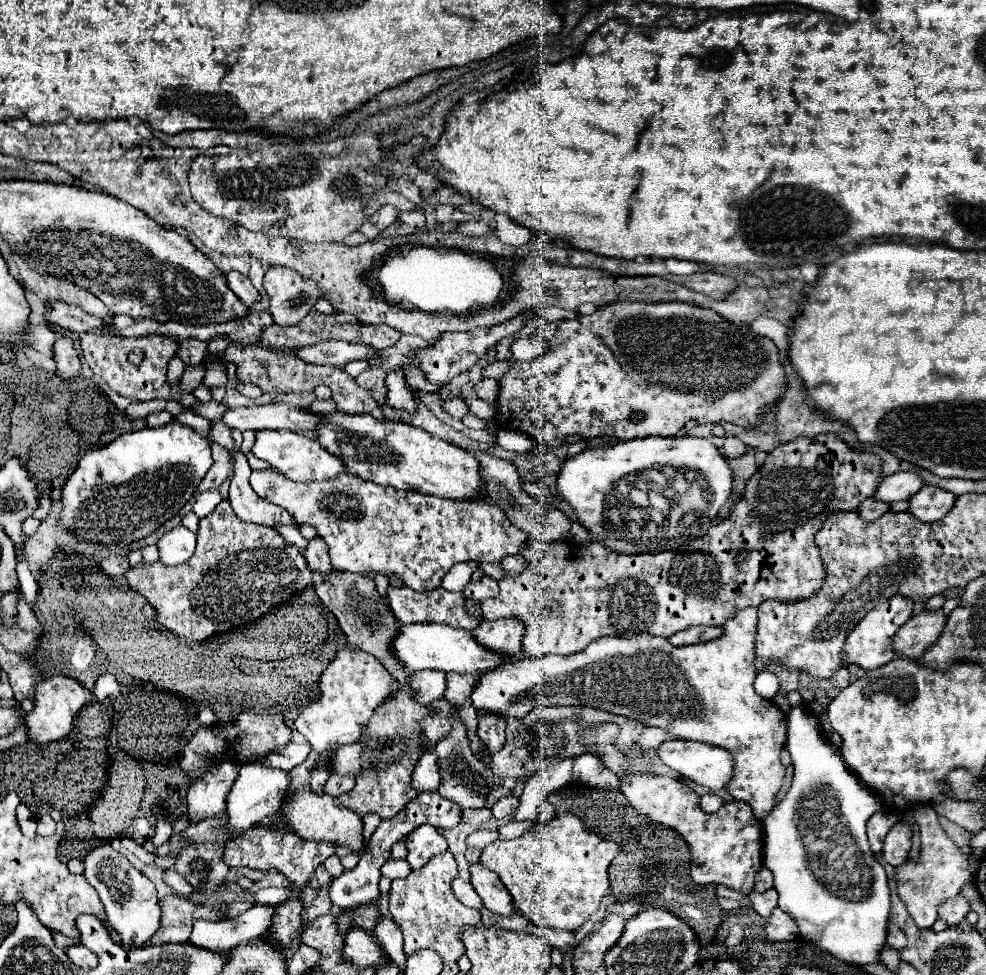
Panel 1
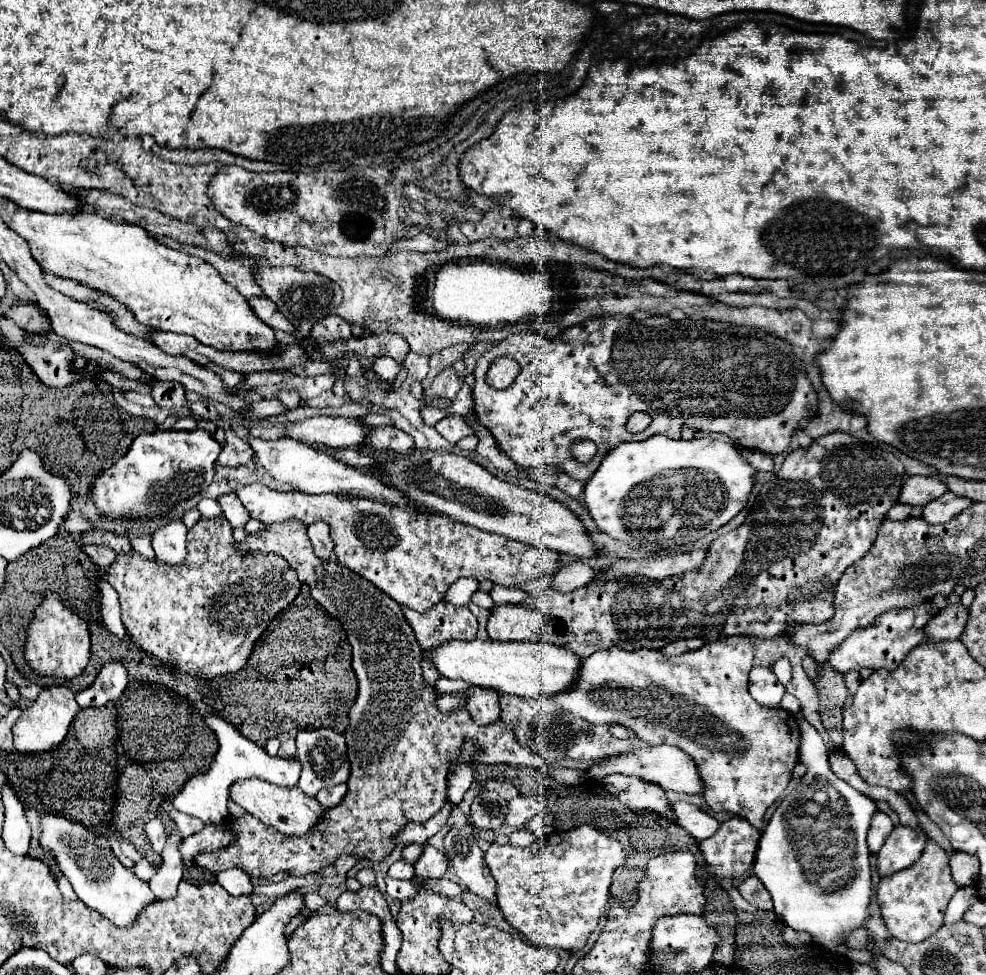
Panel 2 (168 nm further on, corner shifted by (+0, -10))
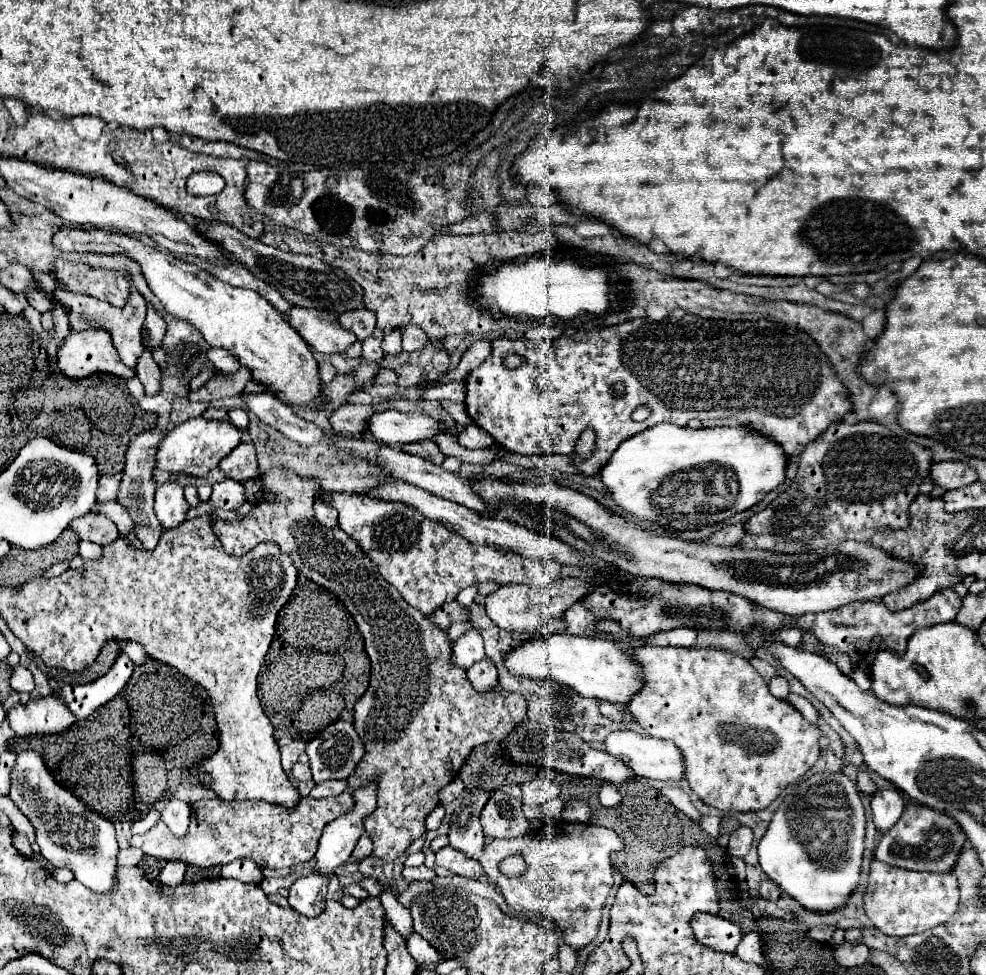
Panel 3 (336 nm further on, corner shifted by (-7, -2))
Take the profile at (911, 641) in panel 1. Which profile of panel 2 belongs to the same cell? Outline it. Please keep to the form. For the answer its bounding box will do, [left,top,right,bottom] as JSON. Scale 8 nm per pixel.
[925,604,969,642]

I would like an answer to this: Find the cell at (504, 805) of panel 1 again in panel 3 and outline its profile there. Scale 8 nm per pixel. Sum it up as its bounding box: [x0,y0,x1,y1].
[522,780,558,806]

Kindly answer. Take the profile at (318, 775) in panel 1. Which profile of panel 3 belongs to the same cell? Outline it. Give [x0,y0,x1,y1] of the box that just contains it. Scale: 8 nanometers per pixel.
[306,720,364,784]

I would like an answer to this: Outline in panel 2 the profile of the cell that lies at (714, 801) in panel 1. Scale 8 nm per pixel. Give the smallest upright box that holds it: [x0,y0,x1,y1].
[671,802,721,840]

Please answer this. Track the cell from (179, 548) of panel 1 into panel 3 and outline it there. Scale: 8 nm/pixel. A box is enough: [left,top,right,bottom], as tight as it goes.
[156,484,188,530]

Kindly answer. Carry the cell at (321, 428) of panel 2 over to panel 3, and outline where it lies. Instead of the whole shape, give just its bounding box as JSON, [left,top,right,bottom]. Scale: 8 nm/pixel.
[368,410,440,446]

